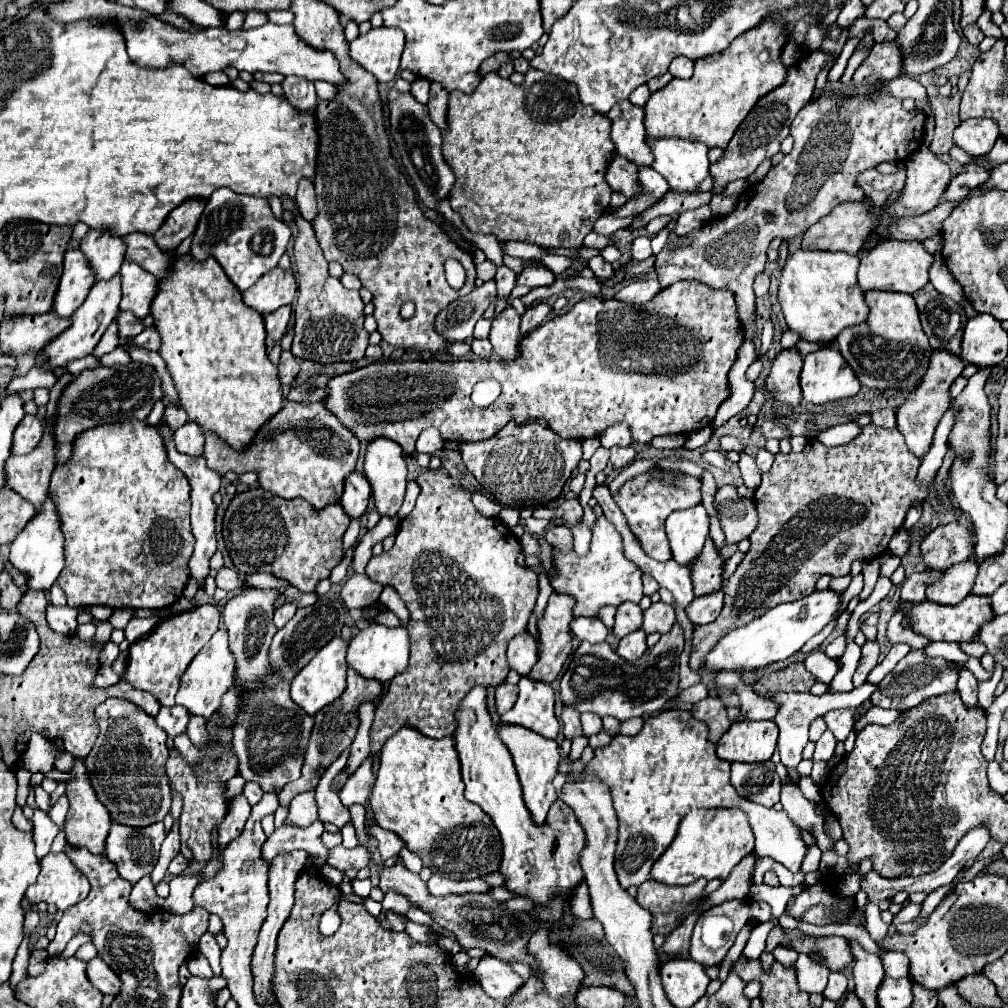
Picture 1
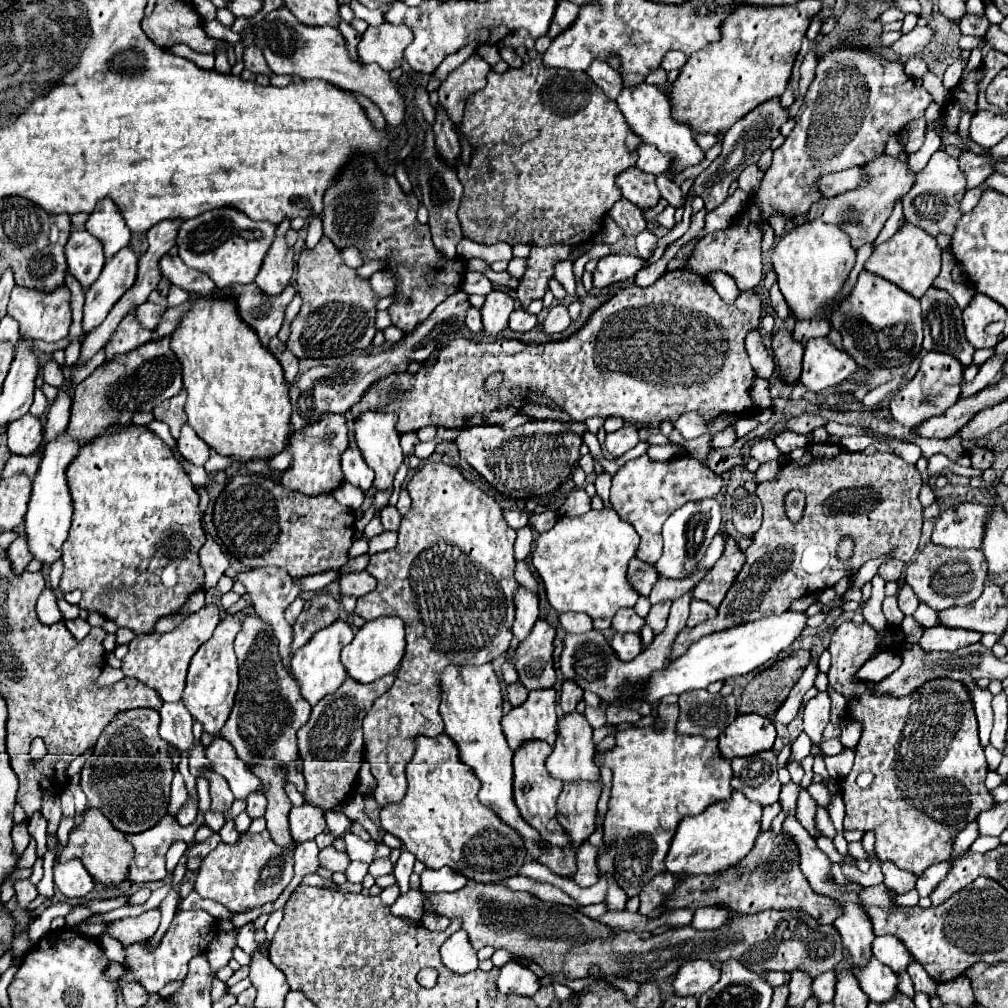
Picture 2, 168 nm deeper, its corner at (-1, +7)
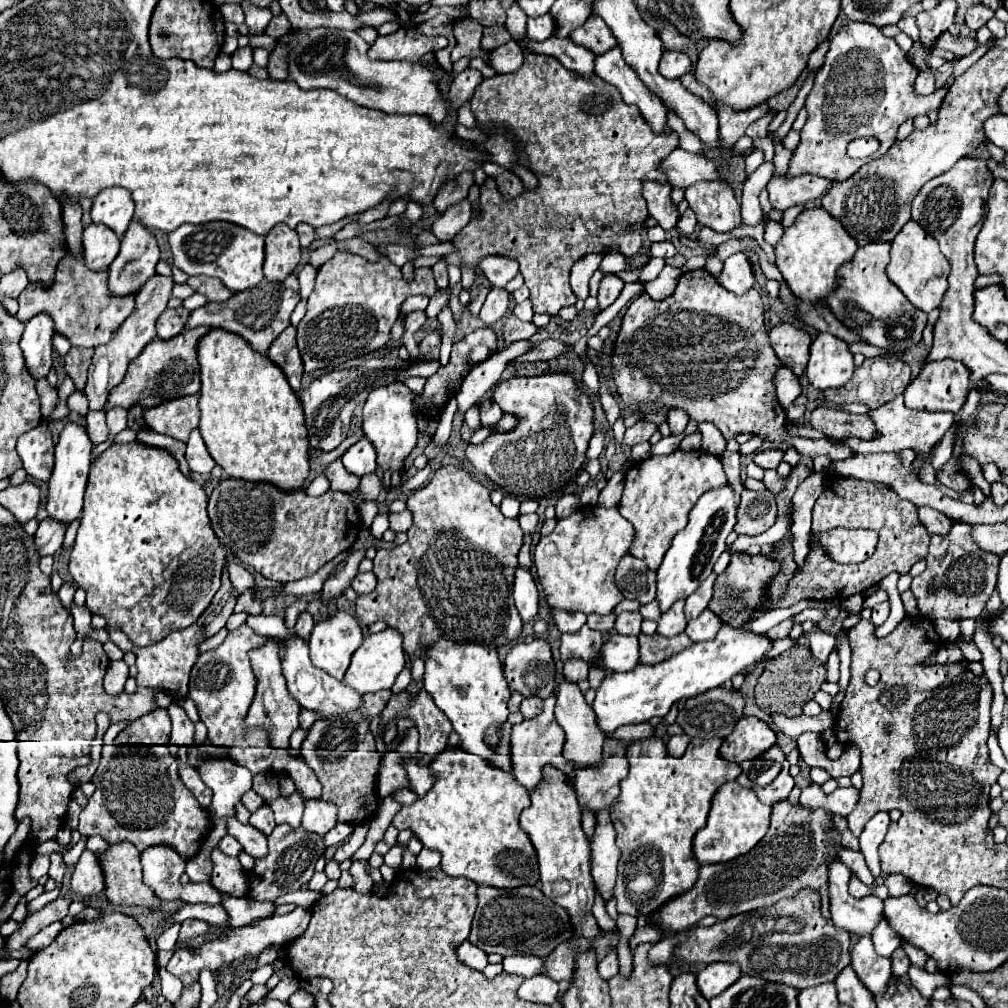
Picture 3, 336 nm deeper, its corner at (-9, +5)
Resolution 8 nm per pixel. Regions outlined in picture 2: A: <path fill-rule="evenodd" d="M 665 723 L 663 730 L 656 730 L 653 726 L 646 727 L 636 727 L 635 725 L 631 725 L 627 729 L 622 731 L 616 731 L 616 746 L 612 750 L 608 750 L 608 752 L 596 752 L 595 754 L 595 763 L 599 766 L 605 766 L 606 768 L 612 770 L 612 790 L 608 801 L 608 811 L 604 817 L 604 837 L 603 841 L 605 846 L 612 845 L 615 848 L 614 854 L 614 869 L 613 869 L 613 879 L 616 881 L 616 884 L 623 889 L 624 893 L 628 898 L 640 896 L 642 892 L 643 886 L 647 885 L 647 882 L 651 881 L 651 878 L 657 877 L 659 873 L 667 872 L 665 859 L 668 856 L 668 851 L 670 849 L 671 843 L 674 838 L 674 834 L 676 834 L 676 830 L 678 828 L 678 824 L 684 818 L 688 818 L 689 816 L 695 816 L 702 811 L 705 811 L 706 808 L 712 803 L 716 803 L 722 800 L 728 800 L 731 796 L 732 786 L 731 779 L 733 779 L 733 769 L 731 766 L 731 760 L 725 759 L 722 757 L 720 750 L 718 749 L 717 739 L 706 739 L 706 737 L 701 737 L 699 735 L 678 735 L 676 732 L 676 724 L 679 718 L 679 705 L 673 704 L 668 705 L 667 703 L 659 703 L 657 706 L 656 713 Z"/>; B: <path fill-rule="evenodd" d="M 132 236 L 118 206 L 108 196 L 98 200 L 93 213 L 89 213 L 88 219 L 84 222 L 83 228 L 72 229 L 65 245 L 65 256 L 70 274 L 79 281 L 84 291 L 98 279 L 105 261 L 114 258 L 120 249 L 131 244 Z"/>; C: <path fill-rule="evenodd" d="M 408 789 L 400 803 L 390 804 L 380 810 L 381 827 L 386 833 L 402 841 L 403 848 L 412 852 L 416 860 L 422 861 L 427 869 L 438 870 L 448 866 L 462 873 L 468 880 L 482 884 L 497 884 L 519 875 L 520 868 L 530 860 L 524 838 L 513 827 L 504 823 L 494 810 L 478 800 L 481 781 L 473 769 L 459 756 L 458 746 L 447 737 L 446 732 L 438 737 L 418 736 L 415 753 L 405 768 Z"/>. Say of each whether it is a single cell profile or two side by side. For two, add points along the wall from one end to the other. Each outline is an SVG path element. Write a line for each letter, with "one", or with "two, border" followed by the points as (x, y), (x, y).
A: one
B: two, border (84, 227), (86, 231), (91, 232), (101, 242), (106, 260)
C: one

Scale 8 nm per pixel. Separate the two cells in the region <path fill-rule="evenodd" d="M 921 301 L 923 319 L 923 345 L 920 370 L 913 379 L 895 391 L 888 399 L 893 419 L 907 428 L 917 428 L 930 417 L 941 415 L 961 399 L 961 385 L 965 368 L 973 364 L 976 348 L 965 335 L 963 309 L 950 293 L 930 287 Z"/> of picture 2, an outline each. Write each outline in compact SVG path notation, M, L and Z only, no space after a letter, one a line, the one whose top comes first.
M930 287L924 294L921 301L921 315L923 319L923 345L924 352L935 351L947 353L955 360L960 361L964 368L973 364L973 357L976 348L972 347L965 335L963 325L963 309L957 305L950 293Z
M927 351L922 353L920 370L913 379L895 391L888 399L893 419L907 428L917 428L930 417L941 415L961 399L964 366L947 353Z

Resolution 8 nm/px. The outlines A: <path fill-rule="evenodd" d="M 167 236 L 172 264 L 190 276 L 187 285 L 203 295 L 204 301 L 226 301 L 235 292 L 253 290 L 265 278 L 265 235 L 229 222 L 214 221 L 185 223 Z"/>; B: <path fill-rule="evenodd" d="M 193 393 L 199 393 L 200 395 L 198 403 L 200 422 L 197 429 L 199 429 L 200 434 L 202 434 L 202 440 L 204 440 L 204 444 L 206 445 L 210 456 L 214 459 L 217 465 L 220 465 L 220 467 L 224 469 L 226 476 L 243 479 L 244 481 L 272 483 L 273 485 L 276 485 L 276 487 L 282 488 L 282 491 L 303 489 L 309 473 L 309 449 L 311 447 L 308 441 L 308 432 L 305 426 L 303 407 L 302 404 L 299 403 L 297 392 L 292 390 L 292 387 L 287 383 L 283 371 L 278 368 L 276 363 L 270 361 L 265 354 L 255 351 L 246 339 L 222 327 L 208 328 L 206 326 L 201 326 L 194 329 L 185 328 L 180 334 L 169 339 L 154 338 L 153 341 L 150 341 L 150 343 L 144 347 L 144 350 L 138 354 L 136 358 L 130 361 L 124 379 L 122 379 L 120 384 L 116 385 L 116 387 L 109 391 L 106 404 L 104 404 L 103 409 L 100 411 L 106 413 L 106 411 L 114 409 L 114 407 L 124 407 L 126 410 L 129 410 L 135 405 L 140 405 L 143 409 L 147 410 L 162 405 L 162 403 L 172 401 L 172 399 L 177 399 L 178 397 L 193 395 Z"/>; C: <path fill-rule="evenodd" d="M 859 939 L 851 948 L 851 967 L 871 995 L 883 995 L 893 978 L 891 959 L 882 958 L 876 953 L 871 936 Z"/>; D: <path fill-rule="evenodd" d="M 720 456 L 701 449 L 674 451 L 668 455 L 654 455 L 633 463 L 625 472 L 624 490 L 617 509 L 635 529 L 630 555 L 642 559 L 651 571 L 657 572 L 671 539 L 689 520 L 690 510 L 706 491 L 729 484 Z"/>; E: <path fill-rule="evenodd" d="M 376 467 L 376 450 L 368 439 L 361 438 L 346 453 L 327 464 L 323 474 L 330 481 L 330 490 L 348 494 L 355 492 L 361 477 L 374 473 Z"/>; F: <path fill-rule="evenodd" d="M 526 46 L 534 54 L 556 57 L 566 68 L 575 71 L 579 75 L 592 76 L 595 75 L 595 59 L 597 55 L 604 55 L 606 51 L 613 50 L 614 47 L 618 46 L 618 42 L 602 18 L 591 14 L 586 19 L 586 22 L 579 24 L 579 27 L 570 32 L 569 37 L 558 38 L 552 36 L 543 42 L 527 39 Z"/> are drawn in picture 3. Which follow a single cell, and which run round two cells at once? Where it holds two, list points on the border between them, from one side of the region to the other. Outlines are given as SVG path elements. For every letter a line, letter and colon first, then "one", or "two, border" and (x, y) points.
A: two, border (190, 276), (206, 274), (217, 277), (234, 292)
B: two, border (210, 330), (198, 340), (196, 346), (200, 379), (199, 392)
C: one
D: one
E: two, border (341, 456), (341, 463), (360, 477)
F: two, border (568, 38), (581, 46), (588, 47), (596, 56)

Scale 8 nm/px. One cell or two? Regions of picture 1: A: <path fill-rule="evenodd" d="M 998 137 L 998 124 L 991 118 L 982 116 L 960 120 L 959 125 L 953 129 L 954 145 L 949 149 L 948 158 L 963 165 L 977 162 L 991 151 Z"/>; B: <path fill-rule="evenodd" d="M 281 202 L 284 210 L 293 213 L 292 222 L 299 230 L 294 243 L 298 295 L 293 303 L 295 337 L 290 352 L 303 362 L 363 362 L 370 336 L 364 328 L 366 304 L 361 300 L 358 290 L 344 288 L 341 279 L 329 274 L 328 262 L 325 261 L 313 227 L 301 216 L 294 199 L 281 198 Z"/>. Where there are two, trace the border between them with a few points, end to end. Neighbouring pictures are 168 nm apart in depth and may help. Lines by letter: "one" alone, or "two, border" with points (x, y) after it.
A: two, border (954, 145), (962, 148), (971, 156), (975, 155), (978, 158)
B: one

